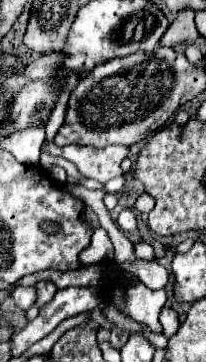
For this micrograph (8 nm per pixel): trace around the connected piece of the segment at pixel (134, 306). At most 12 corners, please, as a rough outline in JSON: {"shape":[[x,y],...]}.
{"shape":[[144,284],[126,288],[124,312],[162,332],[158,316],[166,302],[164,290]]}

